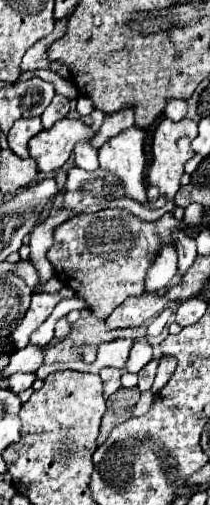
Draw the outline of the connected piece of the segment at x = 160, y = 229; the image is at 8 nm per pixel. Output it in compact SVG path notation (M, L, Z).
M102 209L96 213L80 213L54 229L54 245L48 249L48 261L56 273L64 275L60 281L82 297L90 313L104 319L124 299L144 293L144 279L164 245L176 247L172 235L180 229L172 213L158 221L142 221L126 209Z

